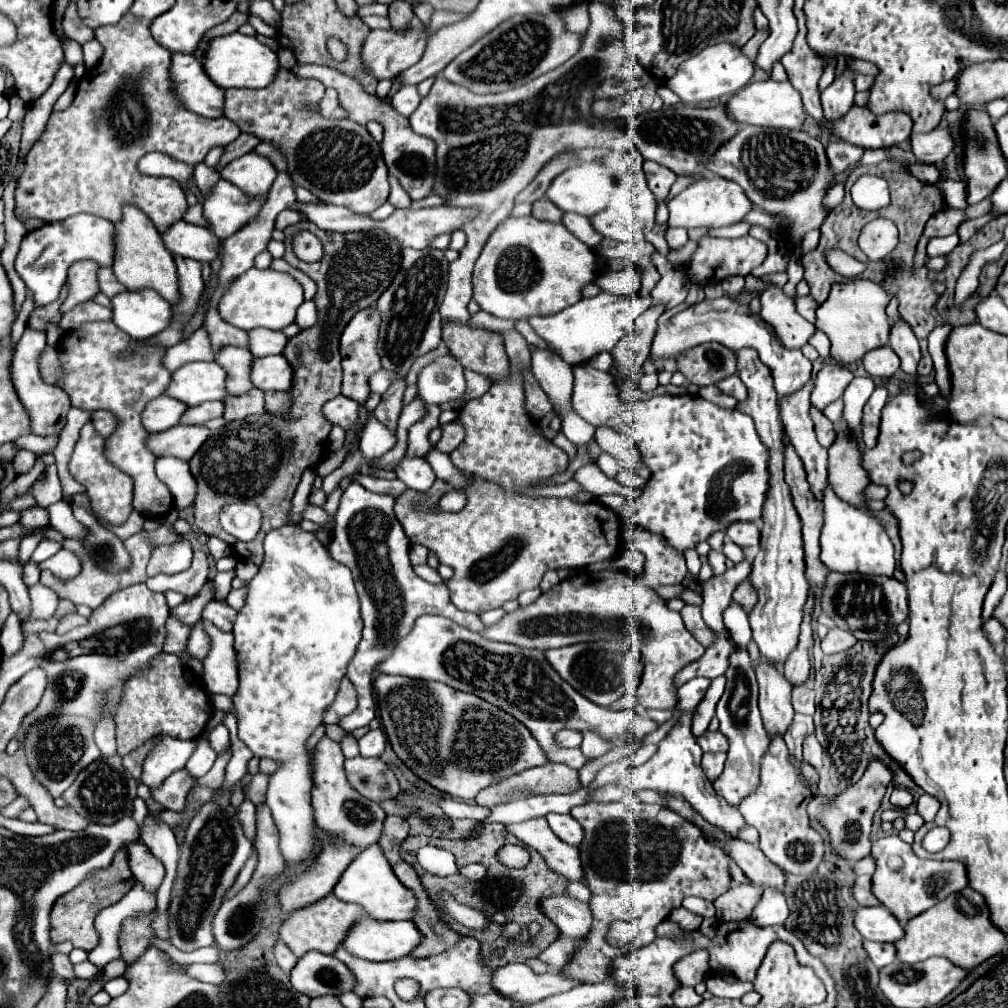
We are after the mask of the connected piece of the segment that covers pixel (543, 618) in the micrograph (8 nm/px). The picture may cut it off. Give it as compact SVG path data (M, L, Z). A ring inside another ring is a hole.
M635 525L624 529L622 546L624 550L638 549L646 555L646 567L640 577L634 579L634 575L626 571L580 571L570 579L560 581L548 593L542 593L532 605L506 613L498 625L488 627L482 635L490 641L504 641L518 647L538 647L542 651L584 643L588 637L590 641L604 637L620 639L620 635L634 637L646 667L638 687L638 703L642 707L674 711L678 705L674 675L688 663L700 659L706 649L690 635L690 631L686 631L680 613L670 611L664 605L652 585L682 581L686 575L686 561L684 555L678 555L678 551L670 551L670 547L666 547L666 539L662 539L662 535L642 531L642 527Z

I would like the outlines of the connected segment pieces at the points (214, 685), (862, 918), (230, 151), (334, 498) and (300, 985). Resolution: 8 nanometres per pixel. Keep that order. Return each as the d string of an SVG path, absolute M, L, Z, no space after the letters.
M202 621L206 633L212 639L212 649L204 659L202 681L208 693L234 695L238 689L238 671L234 659L234 635L216 629L212 623Z
M862 907L856 913L854 921L860 935L868 941L878 943L896 943L904 935L904 927L886 907Z
M242 133L234 143L230 143L230 147L224 147L224 153L222 153L222 159L220 159L220 165L216 167L216 171L222 171L224 165L228 165L234 159L250 153L258 143L260 143L260 139L254 139L254 135Z
M342 487L336 489L334 493L328 495L328 501L324 505L324 511L330 515L330 519L336 515L336 509L338 509L338 503L340 503L340 497L342 497Z
M310 951L298 959L290 973L290 981L296 991L308 997L338 997L354 989L354 973L342 961L318 951Z

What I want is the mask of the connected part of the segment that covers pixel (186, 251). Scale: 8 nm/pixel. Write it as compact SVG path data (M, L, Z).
M178 221L162 237L166 249L174 255L184 255L200 263L212 263L218 257L220 239L208 227Z

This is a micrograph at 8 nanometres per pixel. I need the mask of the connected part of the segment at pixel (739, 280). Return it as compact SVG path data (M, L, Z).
M730 277L728 283L726 283L726 287L724 287L726 295L730 295L730 297L738 297L738 293L742 289L744 289L744 277Z

